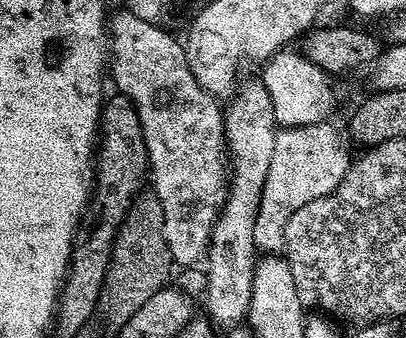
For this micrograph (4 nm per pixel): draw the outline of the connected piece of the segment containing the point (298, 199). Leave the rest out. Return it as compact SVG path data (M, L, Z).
M329 119L278 130L271 155L271 168L268 169L261 194L260 211L255 219L253 243L256 250L277 253L284 248L285 229L291 214L308 202L329 195L346 176L353 160L351 145L353 146L353 139L348 130L340 130Z

